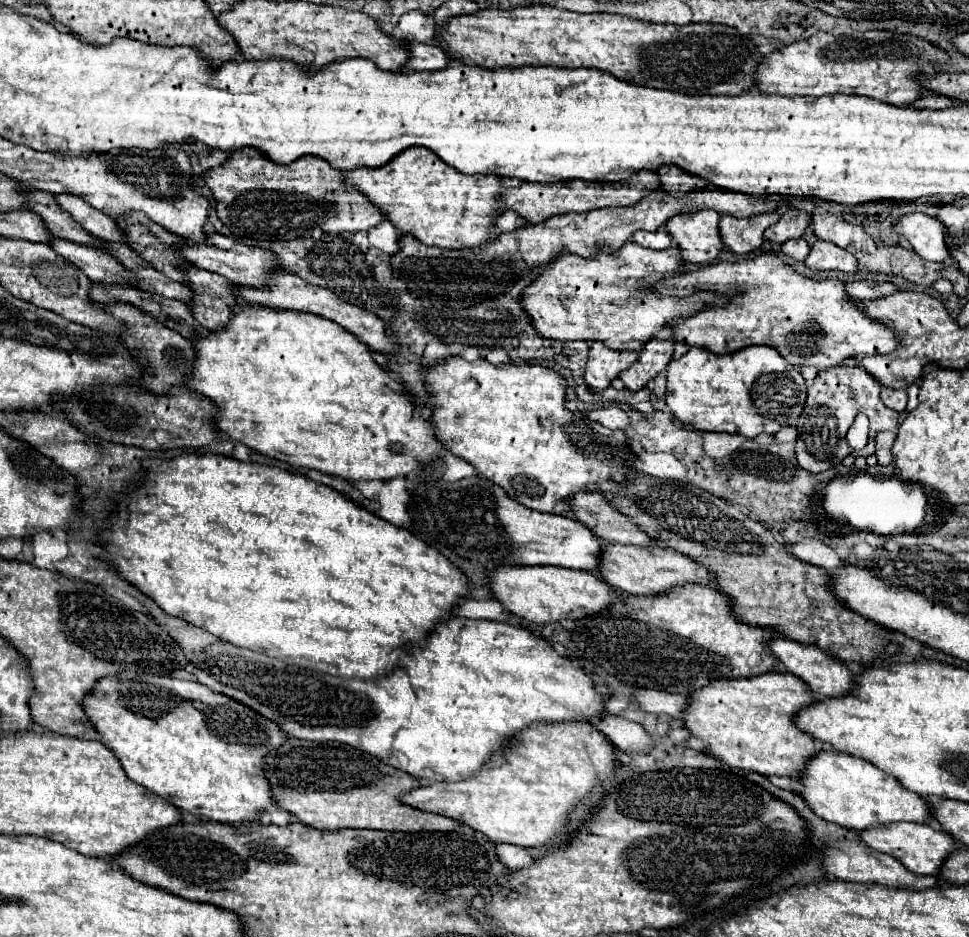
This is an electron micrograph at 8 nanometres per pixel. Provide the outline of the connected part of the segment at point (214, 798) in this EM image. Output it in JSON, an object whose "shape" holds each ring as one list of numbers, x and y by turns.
{"shape":[[126,672,126,676,102,678,94,686,94,692,82,700,82,706,104,744,120,760,126,776,176,808,212,822,238,824,254,822,260,810,276,806,270,784,262,772,262,760,268,752,280,748,286,736,274,722,250,712,250,708,240,702,216,694,198,682]]}

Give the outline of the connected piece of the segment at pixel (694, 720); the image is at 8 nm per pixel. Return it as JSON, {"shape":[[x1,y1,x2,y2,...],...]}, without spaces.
{"shape":[[768,672,752,678,720,678,710,682,708,686,694,690,688,696,688,706,682,710,680,722,684,730,690,732,690,736,704,742,704,752,722,764,752,770,764,776,776,774,794,778,802,772,810,756,816,754,816,740,802,734,792,722,796,710,800,710,804,704,810,704,810,700,814,700,810,688,790,672]]}

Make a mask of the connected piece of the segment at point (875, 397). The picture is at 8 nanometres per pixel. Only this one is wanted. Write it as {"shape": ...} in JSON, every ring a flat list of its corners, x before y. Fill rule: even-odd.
{"shape":[[838,366,818,372,812,386,808,386,808,400,798,420,798,440,796,456,800,468,808,472,824,472,836,468,846,456,870,456,874,454,876,436,884,430,894,430,898,426,898,412,886,408,880,400,880,382,870,378,870,374,860,366],[862,412,870,418,870,442,864,450,856,452,846,442,846,432,852,426,856,414]]}

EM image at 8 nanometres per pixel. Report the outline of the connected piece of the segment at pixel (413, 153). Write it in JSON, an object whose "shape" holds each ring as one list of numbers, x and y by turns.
{"shape":[[408,148,400,156,396,156,390,164,384,168,354,168,344,172,344,180,348,186,354,186,358,192,362,192,372,204,378,206,380,212,384,212,384,218,394,224,400,236,412,234,426,246,438,246,438,248,470,248,480,246,490,236,490,226,496,220,496,208,498,208,498,196,502,190,502,180,498,176,466,176,446,162,442,162,434,152,428,148]]}

